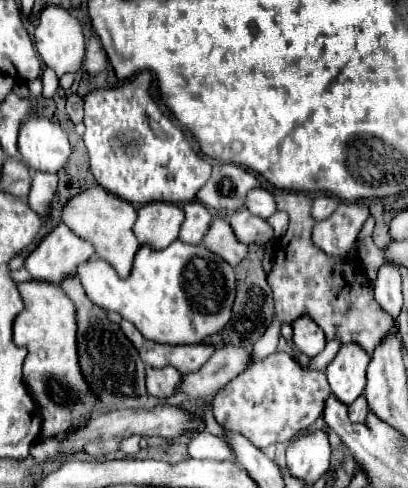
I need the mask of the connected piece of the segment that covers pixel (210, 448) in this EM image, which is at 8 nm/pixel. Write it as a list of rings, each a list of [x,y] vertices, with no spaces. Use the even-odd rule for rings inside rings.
[[[199,433],[189,443],[189,455],[193,459],[211,459],[211,461],[235,461],[235,453],[227,441],[211,433]]]

